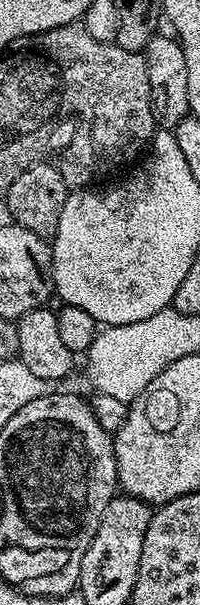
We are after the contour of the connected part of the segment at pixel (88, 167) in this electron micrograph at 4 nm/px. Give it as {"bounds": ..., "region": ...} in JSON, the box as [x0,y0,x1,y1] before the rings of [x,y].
{"bounds":[52,22,158,189],"region":[[[83,22],[67,23],[52,32],[57,41],[54,53],[62,57],[59,82],[66,91],[67,103],[76,108],[76,132],[68,148],[59,152],[58,166],[62,173],[62,181],[70,189],[88,189],[93,186],[95,179],[108,175],[119,169],[123,163],[128,163],[140,150],[151,144],[153,135],[158,128],[156,118],[150,105],[150,77],[148,66],[143,54],[138,51],[127,51],[115,43],[94,41],[90,33],[86,33]]]}

